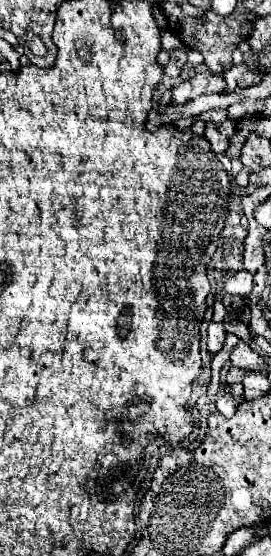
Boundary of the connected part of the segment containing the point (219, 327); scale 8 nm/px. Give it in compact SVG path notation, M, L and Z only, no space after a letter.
M212 320L208 323L207 328L207 348L211 353L217 353L223 347L225 341L225 329L223 329L223 322L215 323Z

